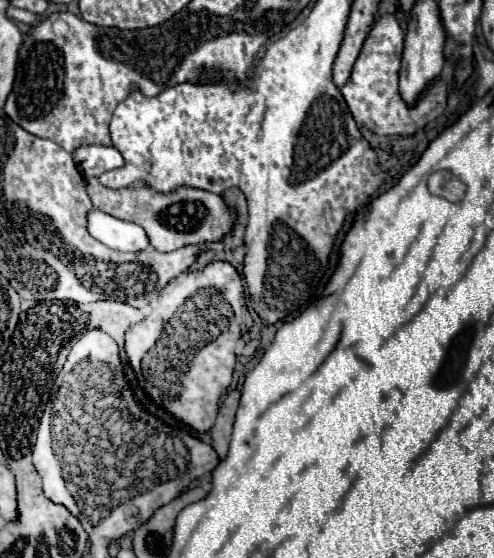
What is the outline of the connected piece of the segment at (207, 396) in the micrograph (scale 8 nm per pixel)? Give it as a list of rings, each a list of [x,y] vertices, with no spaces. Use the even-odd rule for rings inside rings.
[[[211,262],[203,270],[193,270],[177,278],[159,294],[157,308],[141,322],[129,326],[125,332],[125,356],[139,386],[155,406],[197,432],[209,432],[219,412],[219,400],[233,378],[237,362],[235,346],[251,326],[253,318],[247,308],[241,274],[229,262]]]

